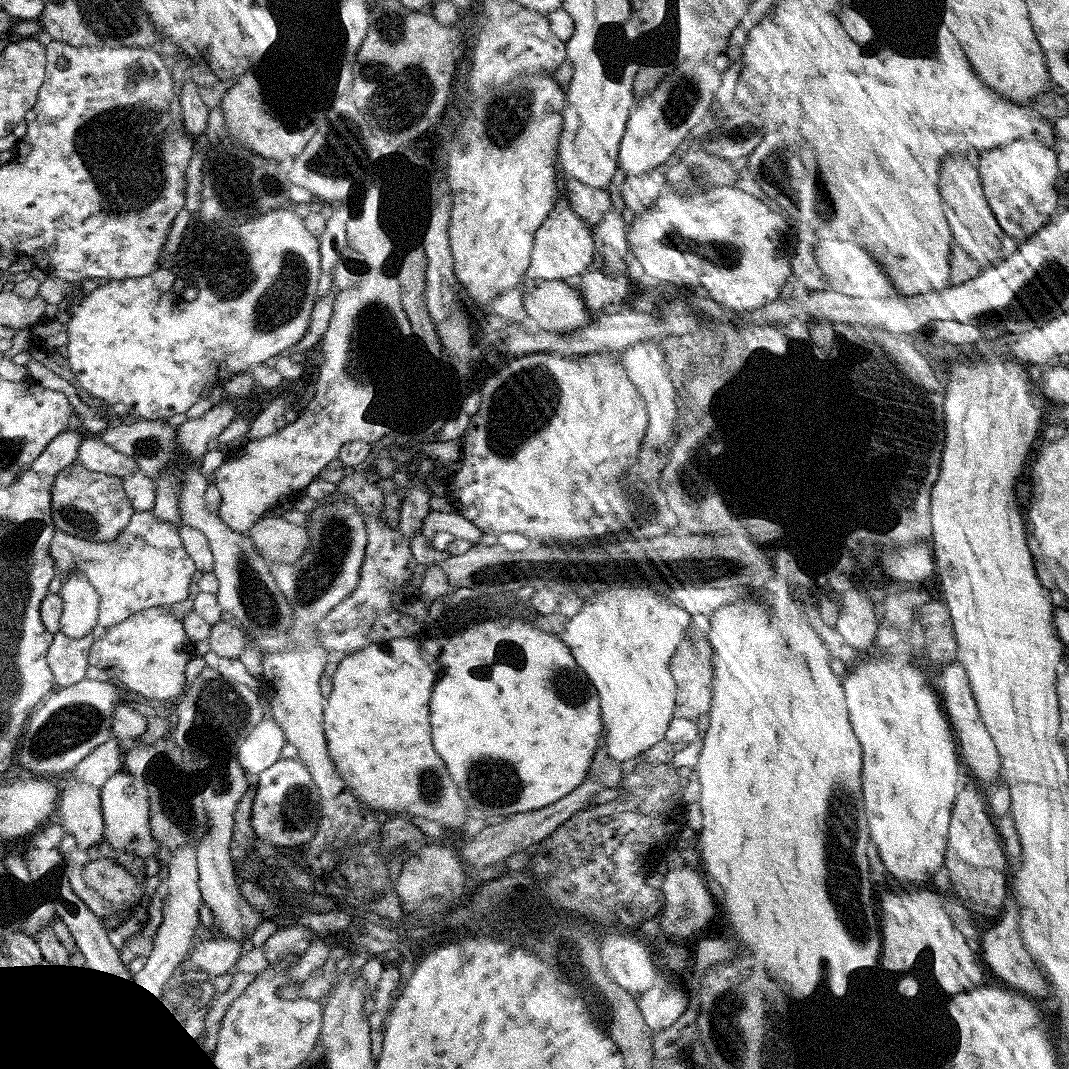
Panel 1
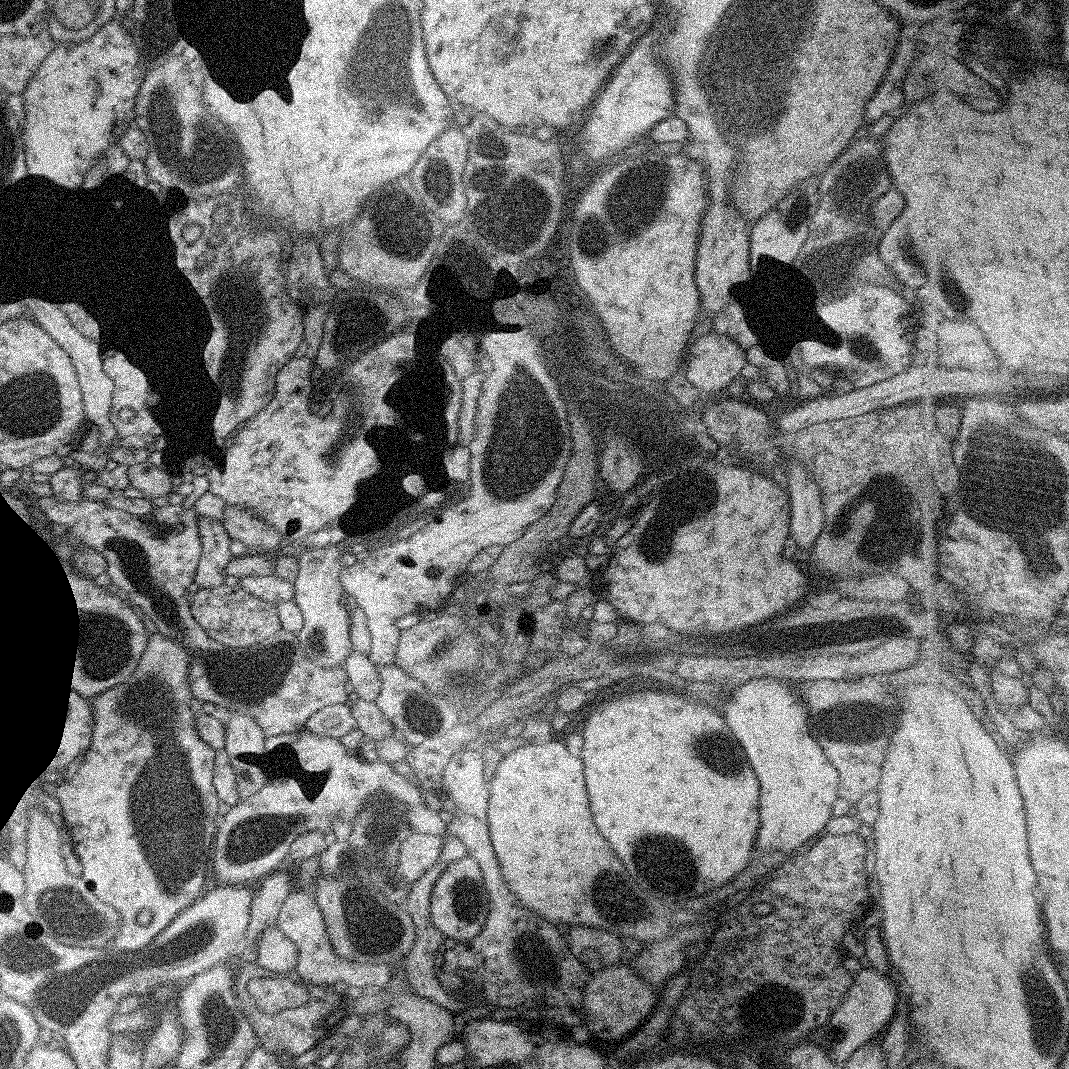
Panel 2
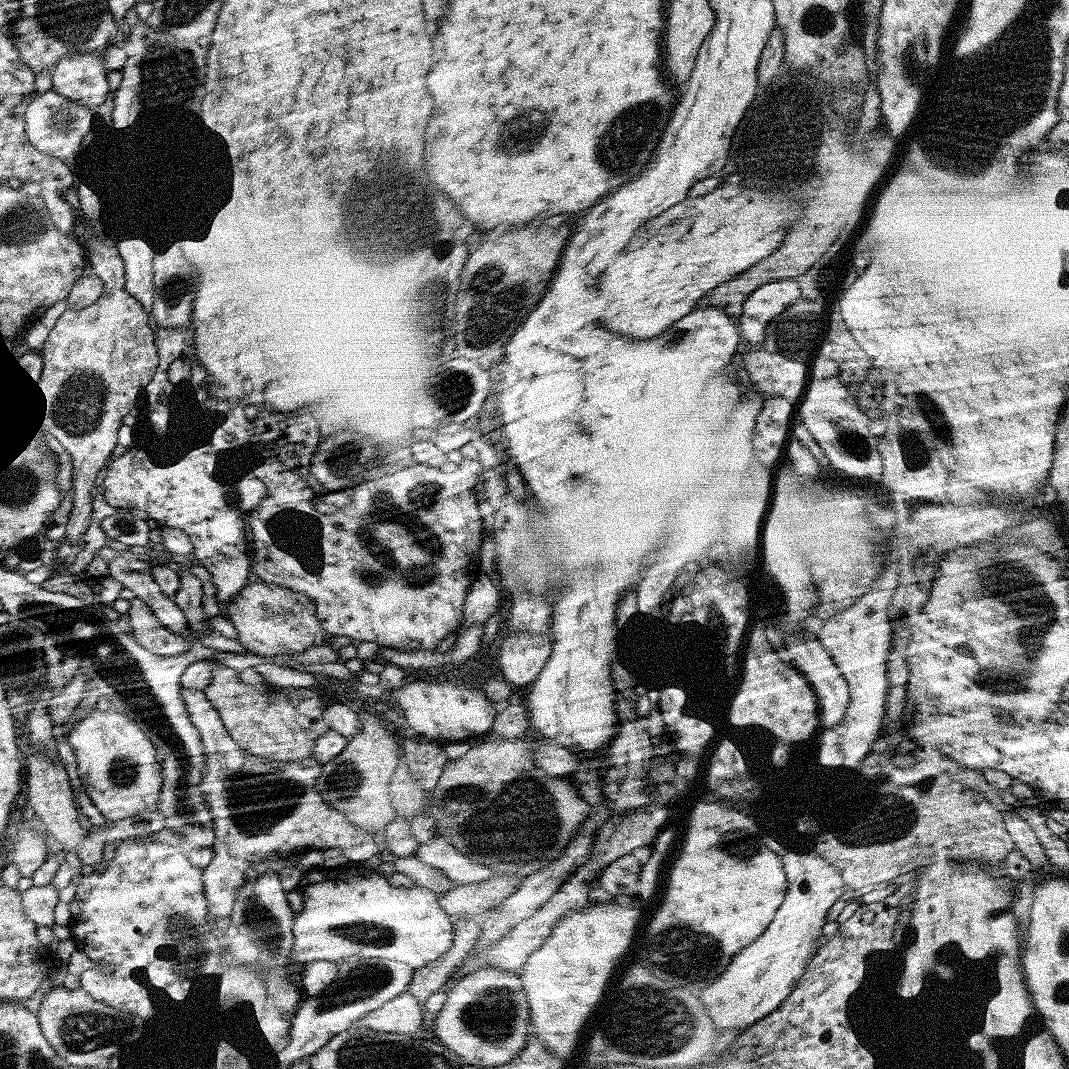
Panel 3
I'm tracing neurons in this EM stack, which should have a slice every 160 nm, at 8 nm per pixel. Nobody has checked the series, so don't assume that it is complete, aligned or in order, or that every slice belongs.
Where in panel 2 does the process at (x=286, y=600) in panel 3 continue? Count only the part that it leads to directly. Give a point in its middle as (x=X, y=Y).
(x=243, y=527)

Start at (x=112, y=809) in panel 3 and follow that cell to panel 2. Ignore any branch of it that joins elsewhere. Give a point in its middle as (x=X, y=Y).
(x=96, y=637)

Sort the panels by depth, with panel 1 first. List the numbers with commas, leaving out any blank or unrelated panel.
1, 2, 3

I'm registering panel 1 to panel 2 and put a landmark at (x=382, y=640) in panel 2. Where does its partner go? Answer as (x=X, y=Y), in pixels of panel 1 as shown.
(x=234, y=537)

